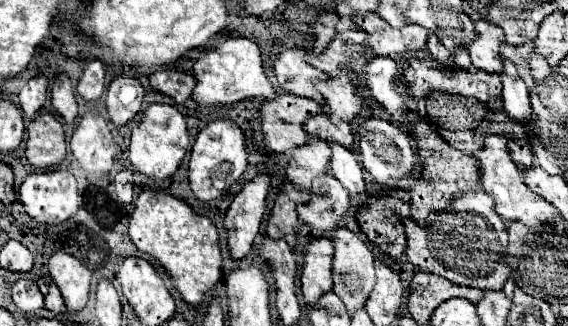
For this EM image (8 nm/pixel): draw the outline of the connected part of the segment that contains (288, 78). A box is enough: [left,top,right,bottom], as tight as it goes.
[270,48,328,104]

